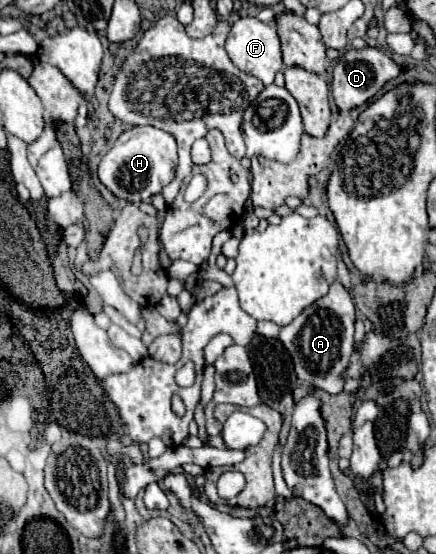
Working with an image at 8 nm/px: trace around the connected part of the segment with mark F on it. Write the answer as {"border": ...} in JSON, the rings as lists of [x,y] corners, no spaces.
{"border":[[[241,17],[233,23],[231,33],[225,41],[225,51],[229,59],[233,61],[235,67],[241,71],[259,77],[265,85],[271,85],[277,71],[283,69],[283,59],[281,59],[281,49],[279,49],[279,37],[273,25],[267,25],[255,17]]]}

